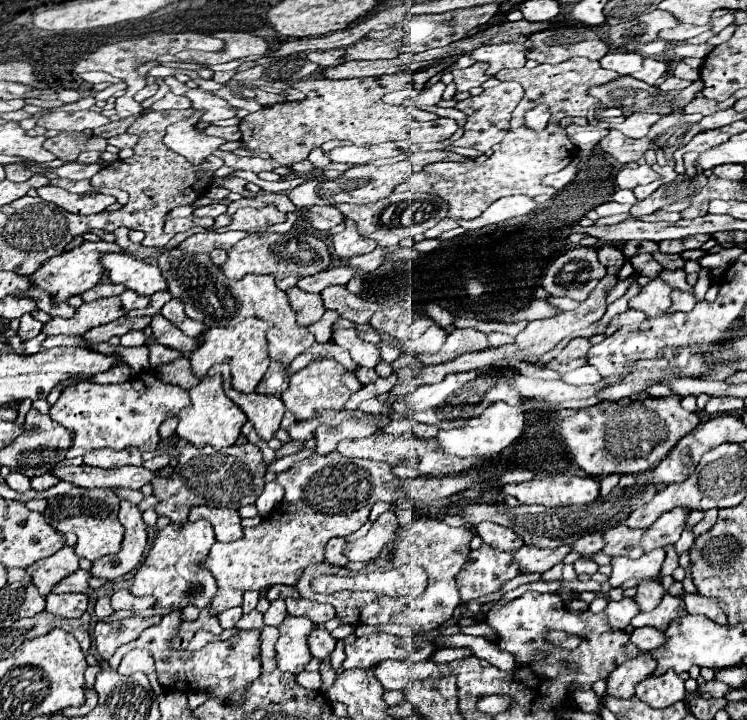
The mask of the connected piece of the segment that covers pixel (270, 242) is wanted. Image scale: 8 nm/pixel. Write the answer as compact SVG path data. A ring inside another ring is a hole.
M289 230L287 234L265 234L259 238L257 234L243 238L229 250L227 262L221 266L223 274L229 278L241 278L245 274L269 274L275 280L287 278L287 276L313 276L331 266L331 252L327 248L327 242L321 240L315 232L295 232Z

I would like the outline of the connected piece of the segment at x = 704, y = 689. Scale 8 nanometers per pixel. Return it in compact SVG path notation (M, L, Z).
M711 680L711 682L705 682L701 686L697 686L697 694L709 694L713 698L719 698L719 696L725 696L731 688L723 682L717 682L717 680Z

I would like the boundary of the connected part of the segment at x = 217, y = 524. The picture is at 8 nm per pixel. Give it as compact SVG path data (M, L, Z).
M195 506L189 514L189 520L209 520L215 528L215 538L217 542L233 542L241 538L241 516L237 510L229 508L209 508L209 506Z

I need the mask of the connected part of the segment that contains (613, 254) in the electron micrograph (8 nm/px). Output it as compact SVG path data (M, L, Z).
M603 244L599 248L599 258L601 258L601 264L607 268L607 274L611 274L611 276L617 276L621 266L627 262L623 252L611 244Z

